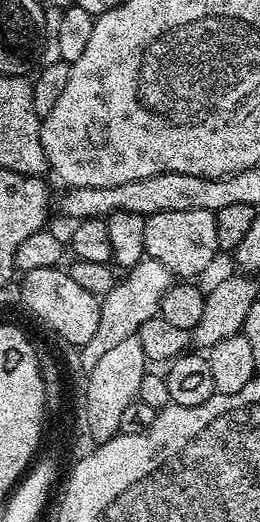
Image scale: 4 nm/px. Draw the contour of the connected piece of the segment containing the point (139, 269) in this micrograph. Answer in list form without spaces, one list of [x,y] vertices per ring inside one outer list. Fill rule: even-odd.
[[[146,255],[121,276],[124,277],[121,280],[119,277],[111,290],[100,300],[98,330],[94,330],[94,338],[90,338],[90,342],[86,342],[80,348],[81,366],[84,370],[91,370],[94,362],[98,362],[98,358],[102,358],[102,354],[107,354],[116,343],[137,335],[142,322],[160,315],[162,296],[174,283],[172,272],[166,270],[162,262]]]

